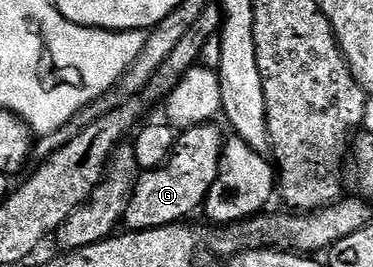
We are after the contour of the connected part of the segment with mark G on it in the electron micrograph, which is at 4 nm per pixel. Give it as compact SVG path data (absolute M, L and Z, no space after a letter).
M215 124L189 127L178 135L173 149L166 162L154 170L143 170L135 179L135 187L131 193L131 199L127 205L125 226L128 231L152 230L162 226L174 226L182 223L195 209L206 203L208 194L215 187L221 173L219 161L225 158L225 137Z

